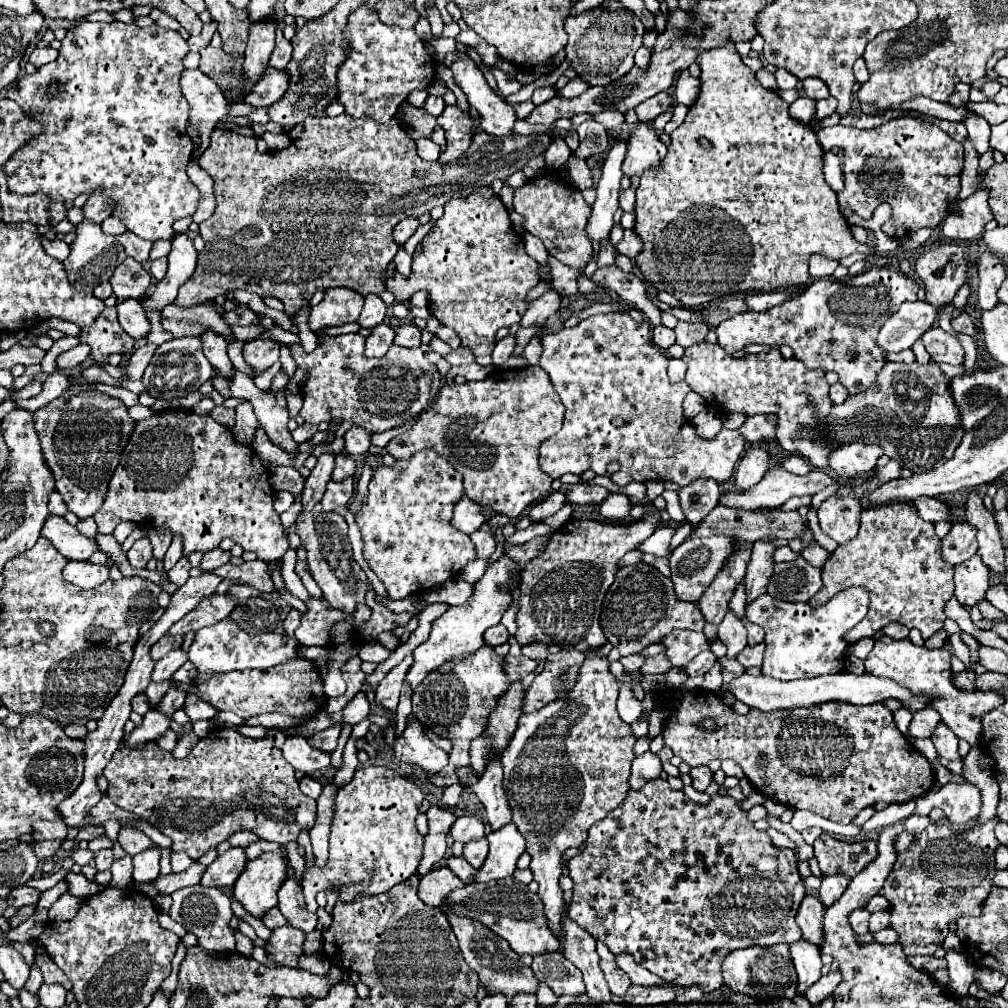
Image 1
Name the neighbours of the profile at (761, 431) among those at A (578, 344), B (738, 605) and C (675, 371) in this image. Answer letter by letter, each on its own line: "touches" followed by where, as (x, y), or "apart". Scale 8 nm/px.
A: touches (743, 437)
B: apart
C: apart

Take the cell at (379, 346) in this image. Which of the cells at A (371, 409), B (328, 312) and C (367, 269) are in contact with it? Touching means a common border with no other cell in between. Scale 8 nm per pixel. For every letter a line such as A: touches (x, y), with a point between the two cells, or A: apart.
A: touches (374, 357)
B: apart
C: apart

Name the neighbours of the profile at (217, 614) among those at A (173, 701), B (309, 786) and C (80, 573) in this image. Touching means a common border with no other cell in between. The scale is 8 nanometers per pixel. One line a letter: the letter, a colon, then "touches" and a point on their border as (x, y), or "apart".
A: apart
B: apart
C: apart

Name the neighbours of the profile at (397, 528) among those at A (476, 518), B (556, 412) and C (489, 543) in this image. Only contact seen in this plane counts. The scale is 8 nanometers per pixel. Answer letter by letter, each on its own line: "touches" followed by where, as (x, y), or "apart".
A: touches (450, 518)
B: touches (441, 457)
C: touches (473, 545)

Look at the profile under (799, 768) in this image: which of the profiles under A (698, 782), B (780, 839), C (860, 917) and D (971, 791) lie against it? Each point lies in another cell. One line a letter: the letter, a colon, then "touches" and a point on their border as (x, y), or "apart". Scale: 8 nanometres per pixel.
A: touches (699, 765)
B: apart
C: apart
D: touches (922, 795)

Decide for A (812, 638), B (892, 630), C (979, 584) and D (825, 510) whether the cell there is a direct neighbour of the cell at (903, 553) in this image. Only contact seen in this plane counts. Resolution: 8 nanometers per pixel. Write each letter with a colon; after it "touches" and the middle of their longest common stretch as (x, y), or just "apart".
A: touches (839, 593)
B: touches (896, 621)
C: touches (953, 581)
D: touches (858, 529)

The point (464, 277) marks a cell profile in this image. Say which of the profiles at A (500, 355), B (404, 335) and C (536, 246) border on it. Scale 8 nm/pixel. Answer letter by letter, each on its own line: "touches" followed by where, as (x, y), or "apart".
A: touches (491, 353)
B: apart
C: touches (528, 253)

